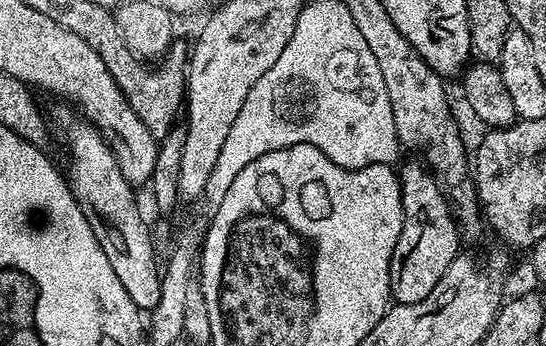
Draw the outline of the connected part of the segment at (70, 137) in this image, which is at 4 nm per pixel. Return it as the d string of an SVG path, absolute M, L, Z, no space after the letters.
M58 102L48 112L48 124L54 136L56 134L64 143L70 144L70 165L64 168L64 175L84 218L88 218L88 226L92 226L92 234L96 234L96 242L100 242L100 247L104 249L116 278L120 278L128 298L132 298L137 308L154 309L160 301L162 277L160 265L154 258L154 240L150 237L150 228L134 201L135 189L124 178L124 174L120 174L116 158L102 135L69 103Z

